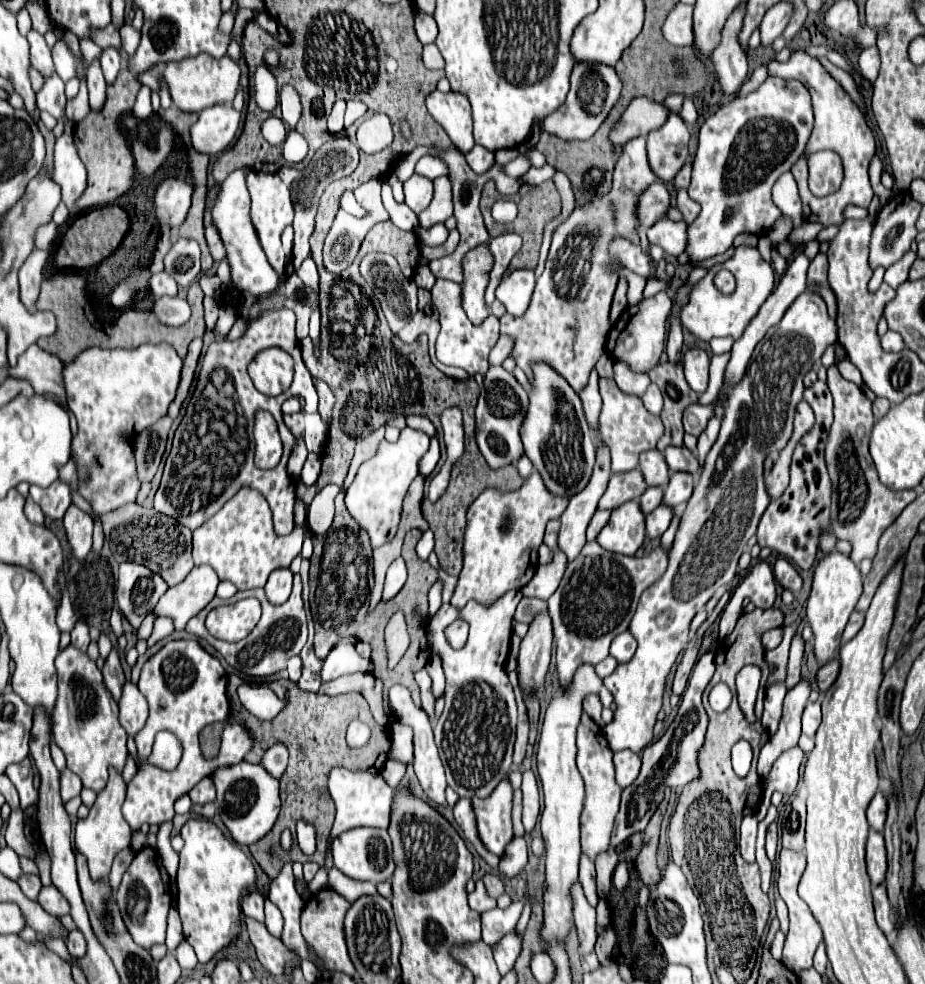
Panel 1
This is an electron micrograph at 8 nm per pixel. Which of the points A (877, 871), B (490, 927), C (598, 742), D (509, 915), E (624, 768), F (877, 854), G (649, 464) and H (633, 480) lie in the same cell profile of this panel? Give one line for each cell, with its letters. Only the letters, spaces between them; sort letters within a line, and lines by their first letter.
A F
B D
C
E
G
H

